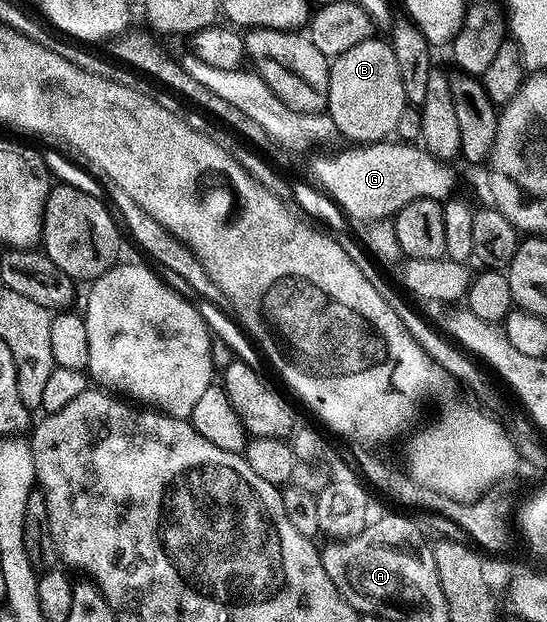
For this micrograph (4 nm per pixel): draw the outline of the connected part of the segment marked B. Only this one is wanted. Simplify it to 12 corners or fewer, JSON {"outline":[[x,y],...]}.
{"outline":[[387,39],[328,66],[326,114],[360,146],[395,133],[406,106]]}

